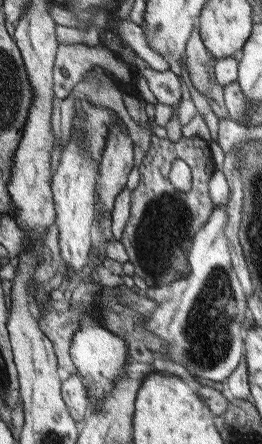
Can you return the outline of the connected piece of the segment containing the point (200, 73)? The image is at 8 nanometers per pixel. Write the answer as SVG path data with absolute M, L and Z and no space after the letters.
M198 22L191 26L191 32L185 42L186 69L193 87L202 95L206 95L210 88L209 55L197 33Z

